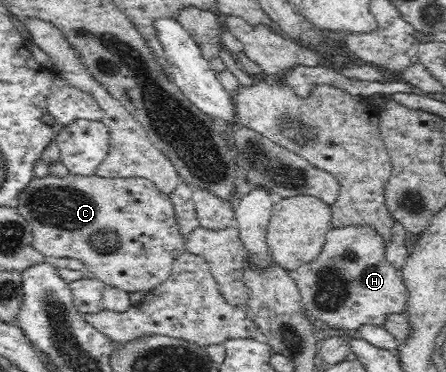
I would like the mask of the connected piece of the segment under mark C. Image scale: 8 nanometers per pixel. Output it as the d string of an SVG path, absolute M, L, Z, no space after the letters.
M67 173L61 178L51 174L45 177L35 176L31 183L22 190L16 202L20 216L30 225L31 244L44 258L71 258L79 260L89 272L94 274L95 279L103 281L105 285L113 286L124 290L125 292L141 292L141 290L151 290L153 286L161 284L169 272L176 257L186 252L186 241L179 235L178 225L174 218L172 201L167 194L160 192L159 188L153 182L143 177L125 177L125 178L103 178L99 175L81 176L73 173Z

